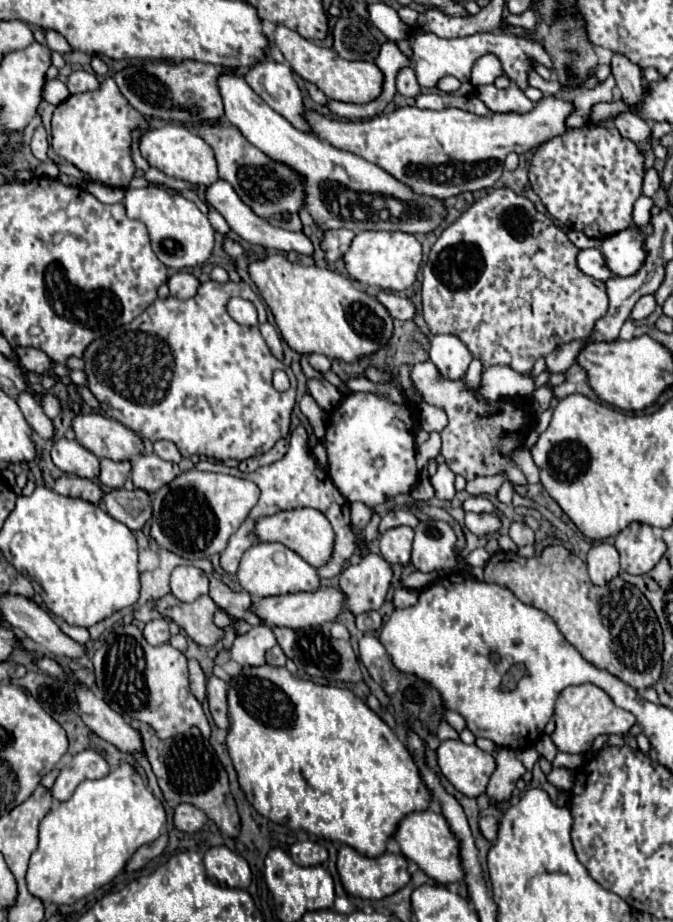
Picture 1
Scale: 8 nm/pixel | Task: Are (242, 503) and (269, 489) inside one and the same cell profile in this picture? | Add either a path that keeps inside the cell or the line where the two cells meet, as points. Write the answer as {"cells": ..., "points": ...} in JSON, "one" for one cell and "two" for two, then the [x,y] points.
{"cells":"two","points":[[242,523],[248,517],[250,510],[257,504],[260,497],[260,489],[256,484],[251,480],[246,480]]}

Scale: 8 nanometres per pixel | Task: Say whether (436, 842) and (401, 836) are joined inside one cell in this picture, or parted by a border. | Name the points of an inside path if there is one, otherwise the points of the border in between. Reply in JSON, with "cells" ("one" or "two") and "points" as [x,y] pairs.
{"cells":"one","points":[[434,831],[410,824]]}

